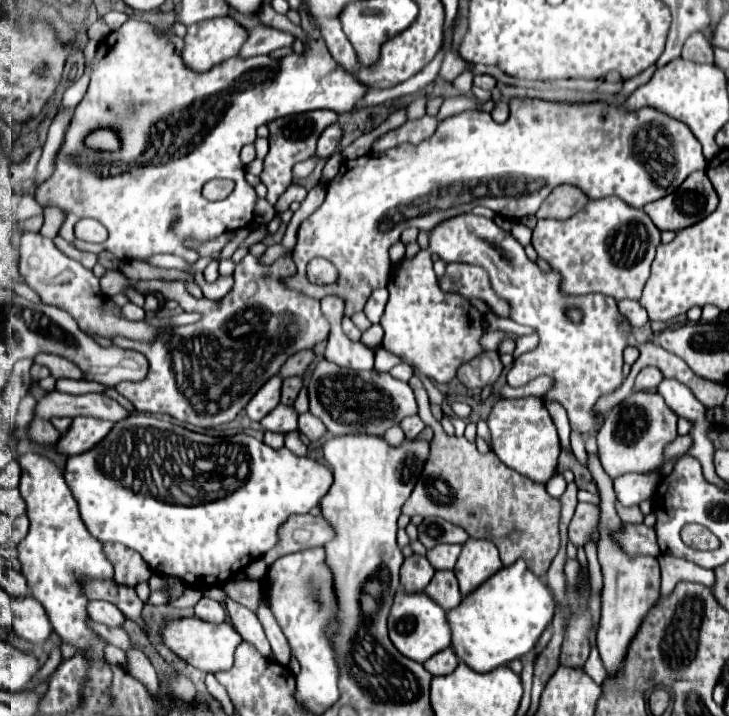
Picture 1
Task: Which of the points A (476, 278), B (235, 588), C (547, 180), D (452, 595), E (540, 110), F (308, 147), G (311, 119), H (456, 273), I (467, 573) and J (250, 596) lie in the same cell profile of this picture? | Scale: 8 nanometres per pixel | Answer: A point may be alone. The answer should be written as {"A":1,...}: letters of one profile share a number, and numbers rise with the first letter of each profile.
{"A":1,"B":2,"C":3,"D":4,"E":3,"F":5,"G":5,"H":1,"I":6,"J":2}

